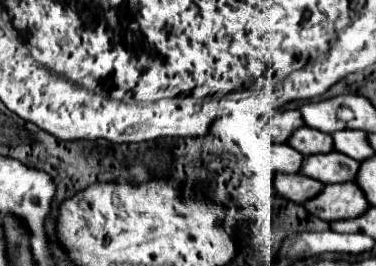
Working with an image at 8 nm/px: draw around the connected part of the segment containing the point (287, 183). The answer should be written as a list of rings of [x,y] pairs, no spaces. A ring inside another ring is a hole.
[[[277,173],[275,175],[277,193],[291,199],[293,203],[305,203],[305,201],[317,197],[317,193],[321,193],[323,187],[325,185],[321,181],[315,181],[311,177],[301,175],[301,173],[295,173],[295,175]]]

